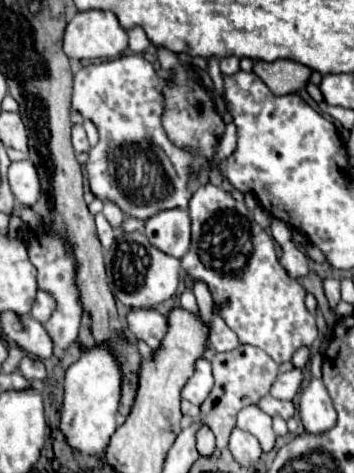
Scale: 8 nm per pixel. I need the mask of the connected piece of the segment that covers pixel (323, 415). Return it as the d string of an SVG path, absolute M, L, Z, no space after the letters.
M312 378L300 392L298 412L306 432L326 432L336 424L336 410L322 380Z

